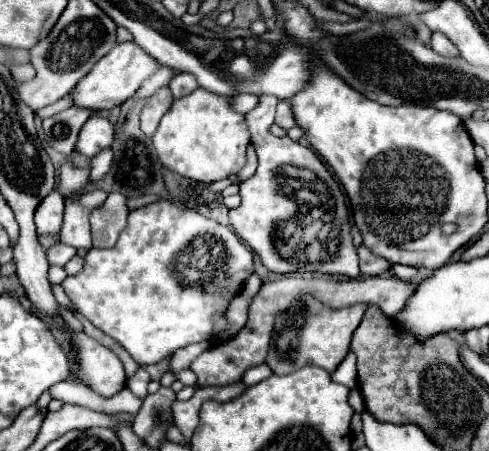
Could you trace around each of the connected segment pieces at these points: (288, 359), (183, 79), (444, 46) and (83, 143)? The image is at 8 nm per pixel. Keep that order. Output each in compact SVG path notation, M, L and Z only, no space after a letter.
M312 298L298 300L282 316L278 316L274 334L270 340L266 364L278 376L290 374L306 364L320 366L332 374L338 368L338 364L344 360L344 356L348 354L352 334L358 328L366 308L368 308L366 304L364 306L356 304L342 310L330 310L328 306L318 304L318 300L312 300Z
M178 74L170 80L170 90L174 94L174 98L180 98L180 96L186 96L190 94L192 90L198 88L198 82L192 74Z
M432 32L430 46L442 56L458 56L458 48L442 32Z
M92 114L88 122L80 128L74 150L86 158L92 158L102 148L112 146L112 140L114 140L114 126L110 124L110 120Z

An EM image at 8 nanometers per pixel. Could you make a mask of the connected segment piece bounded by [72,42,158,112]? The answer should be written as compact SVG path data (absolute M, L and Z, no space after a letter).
M134 42L118 44L116 48L112 48L112 52L108 52L104 58L100 58L84 78L78 80L78 84L72 90L72 104L78 108L92 110L92 112L110 110L114 106L120 106L124 100L134 96L140 82L144 78L148 78L152 72L156 72L156 68L158 68L158 64L152 60L152 56L148 56Z

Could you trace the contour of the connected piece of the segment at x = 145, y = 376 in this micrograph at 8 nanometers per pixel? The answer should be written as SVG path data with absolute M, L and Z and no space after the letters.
M140 367L137 372L127 380L127 387L138 397L145 398L148 395L148 384L151 381L149 373L144 367Z

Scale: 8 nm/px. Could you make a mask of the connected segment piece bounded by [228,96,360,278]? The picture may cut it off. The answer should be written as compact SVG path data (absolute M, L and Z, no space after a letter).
M260 96L260 104L246 114L258 154L258 170L240 184L242 202L230 210L230 226L260 256L262 264L276 274L320 272L358 278L358 254L350 234L344 194L310 146L270 134L276 104L274 96Z

